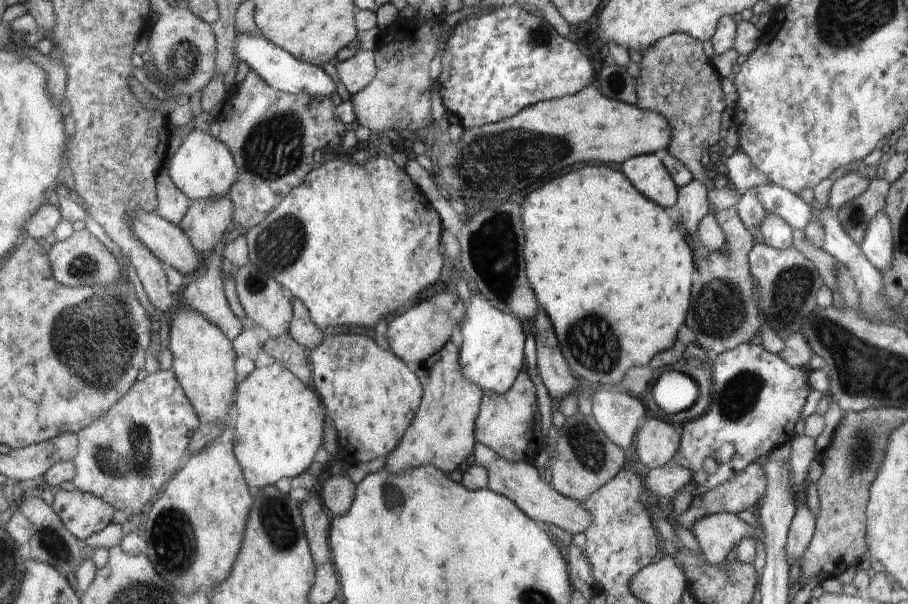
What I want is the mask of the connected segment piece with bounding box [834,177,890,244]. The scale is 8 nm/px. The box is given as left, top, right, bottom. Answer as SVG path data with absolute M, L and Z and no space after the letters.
M874 177L869 180L864 194L847 202L840 211L834 212L844 230L855 243L859 244L864 239L866 227L885 208L889 187L886 179Z

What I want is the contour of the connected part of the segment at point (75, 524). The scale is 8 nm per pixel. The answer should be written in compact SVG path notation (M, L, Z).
M57 488L52 508L67 530L79 540L85 540L114 524L115 508L80 489Z

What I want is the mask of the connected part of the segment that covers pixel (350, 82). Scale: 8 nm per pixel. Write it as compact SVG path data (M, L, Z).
M355 46L356 54L336 66L338 76L351 95L368 87L377 76L376 53L372 48Z

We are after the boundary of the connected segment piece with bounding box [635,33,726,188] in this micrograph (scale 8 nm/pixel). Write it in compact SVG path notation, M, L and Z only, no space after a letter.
M672 33L657 40L652 46L641 50L642 60L639 63L639 76L636 78L637 107L645 111L654 111L669 121L672 129L672 139L666 150L678 159L692 173L694 179L714 187L712 178L707 178L702 172L700 159L705 152L723 147L724 133L720 129L720 118L726 108L722 93L721 77L717 73L713 62L706 57L702 50L702 41L692 38L686 33Z

